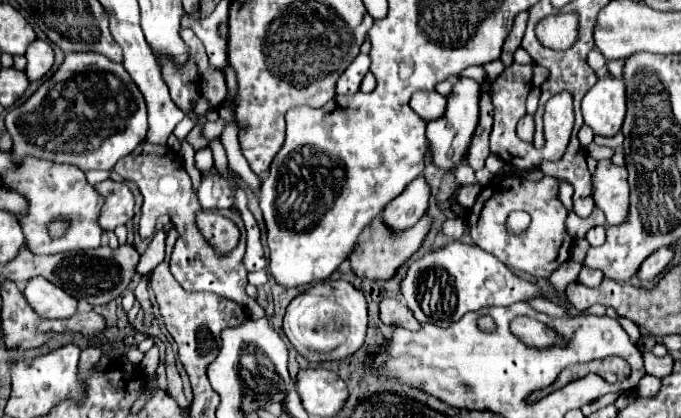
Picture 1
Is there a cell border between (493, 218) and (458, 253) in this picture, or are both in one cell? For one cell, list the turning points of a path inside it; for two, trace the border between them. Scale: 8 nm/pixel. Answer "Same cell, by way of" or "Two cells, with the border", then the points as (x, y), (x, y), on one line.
Two cells, with the border (472, 243), (478, 246), (478, 248), (493, 254), (500, 262), (507, 264), (518, 273)

